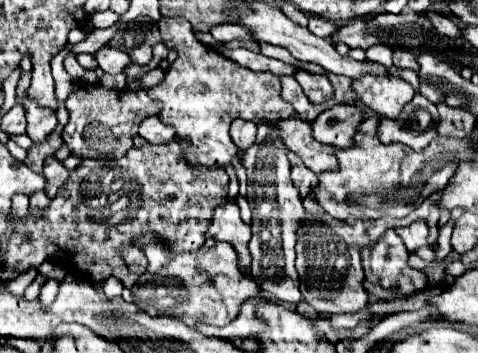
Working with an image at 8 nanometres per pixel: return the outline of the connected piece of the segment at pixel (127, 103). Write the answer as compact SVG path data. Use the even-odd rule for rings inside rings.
M153 69L145 75L141 75L137 91L121 89L111 91L103 85L93 87L79 87L75 89L67 101L65 107L69 111L69 123L63 129L63 141L71 149L73 155L79 155L83 159L119 159L133 147L133 137L139 131L139 125L145 117L159 115L161 103L149 97L149 89L153 85L159 85L163 81L165 73L161 69Z

